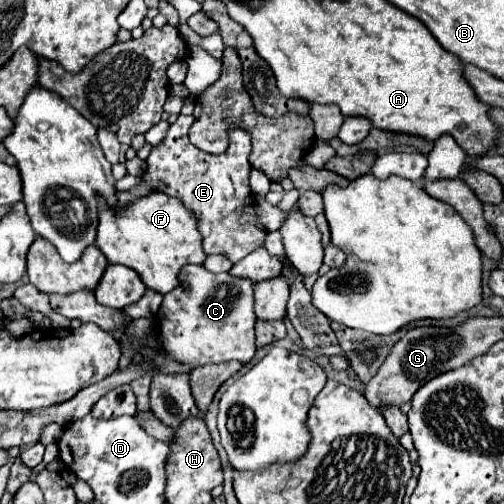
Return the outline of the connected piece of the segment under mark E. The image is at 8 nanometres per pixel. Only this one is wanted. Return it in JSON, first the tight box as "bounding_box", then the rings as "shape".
{"bounding_box":[118,115,268,263],"shape":[[[178,115],[178,119],[170,125],[164,141],[152,147],[152,153],[146,159],[142,181],[130,191],[118,193],[118,199],[124,203],[124,207],[152,191],[162,191],[180,199],[198,217],[198,227],[204,235],[204,251],[208,255],[226,255],[232,263],[238,263],[254,249],[264,247],[264,239],[268,235],[268,231],[258,221],[254,207],[246,207],[252,197],[248,183],[252,169],[248,163],[250,135],[248,131],[232,129],[228,151],[222,155],[210,155],[190,143],[188,131],[192,123],[192,115]]]}

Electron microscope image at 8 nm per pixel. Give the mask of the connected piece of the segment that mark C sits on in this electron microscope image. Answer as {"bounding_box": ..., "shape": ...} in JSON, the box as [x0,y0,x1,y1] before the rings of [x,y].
{"bounding_box":[156,265,256,367],"shape":[[[202,265],[184,267],[180,279],[188,283],[188,291],[164,295],[164,303],[156,315],[156,325],[164,339],[164,353],[182,363],[192,363],[192,367],[230,359],[248,363],[256,353],[252,283],[232,279],[228,273],[210,273]]]}

